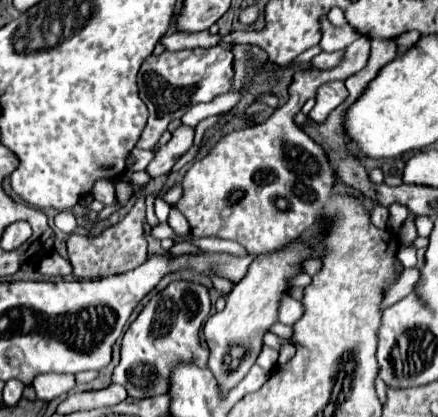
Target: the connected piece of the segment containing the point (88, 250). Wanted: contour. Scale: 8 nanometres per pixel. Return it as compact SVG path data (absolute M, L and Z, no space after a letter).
M145 186L135 189L135 204L129 214L123 218L121 226L107 228L99 236L79 236L71 234L67 240L69 260L73 264L73 274L77 278L103 278L113 274L123 274L147 260L147 242L143 238L143 218L145 218Z

